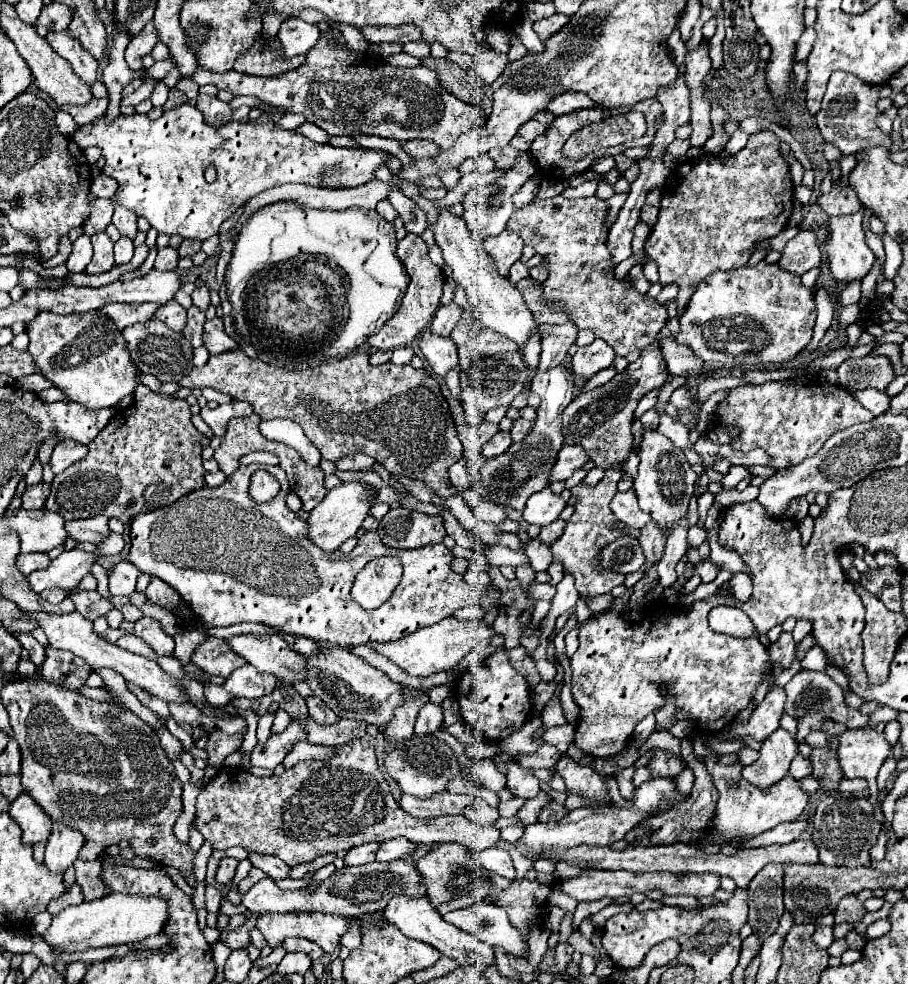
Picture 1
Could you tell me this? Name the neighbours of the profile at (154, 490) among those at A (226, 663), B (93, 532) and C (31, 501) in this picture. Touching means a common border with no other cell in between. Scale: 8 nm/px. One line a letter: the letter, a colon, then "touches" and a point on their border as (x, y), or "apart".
A: apart
B: touches (88, 517)
C: touches (48, 494)

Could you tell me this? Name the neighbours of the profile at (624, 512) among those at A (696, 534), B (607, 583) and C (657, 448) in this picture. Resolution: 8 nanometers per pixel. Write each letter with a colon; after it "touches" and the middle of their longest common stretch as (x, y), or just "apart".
A: apart
B: touches (610, 507)
C: touches (638, 504)

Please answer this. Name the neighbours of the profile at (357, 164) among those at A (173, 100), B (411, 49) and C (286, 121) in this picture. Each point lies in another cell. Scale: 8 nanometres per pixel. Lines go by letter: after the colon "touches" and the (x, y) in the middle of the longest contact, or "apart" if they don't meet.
A: touches (180, 104)
B: apart
C: touches (283, 128)

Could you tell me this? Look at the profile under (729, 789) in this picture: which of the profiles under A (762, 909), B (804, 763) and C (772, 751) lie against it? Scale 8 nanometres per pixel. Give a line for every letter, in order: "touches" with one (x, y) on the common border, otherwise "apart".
A: apart
B: touches (793, 777)
C: touches (757, 786)

